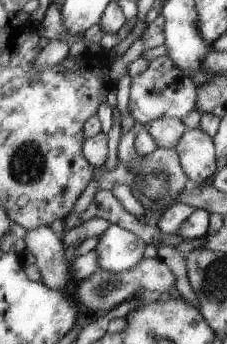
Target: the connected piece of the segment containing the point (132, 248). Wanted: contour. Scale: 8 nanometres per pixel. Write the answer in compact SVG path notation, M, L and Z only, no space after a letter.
M111 224L99 234L95 246L97 266L110 272L131 269L141 260L145 245L135 234Z

